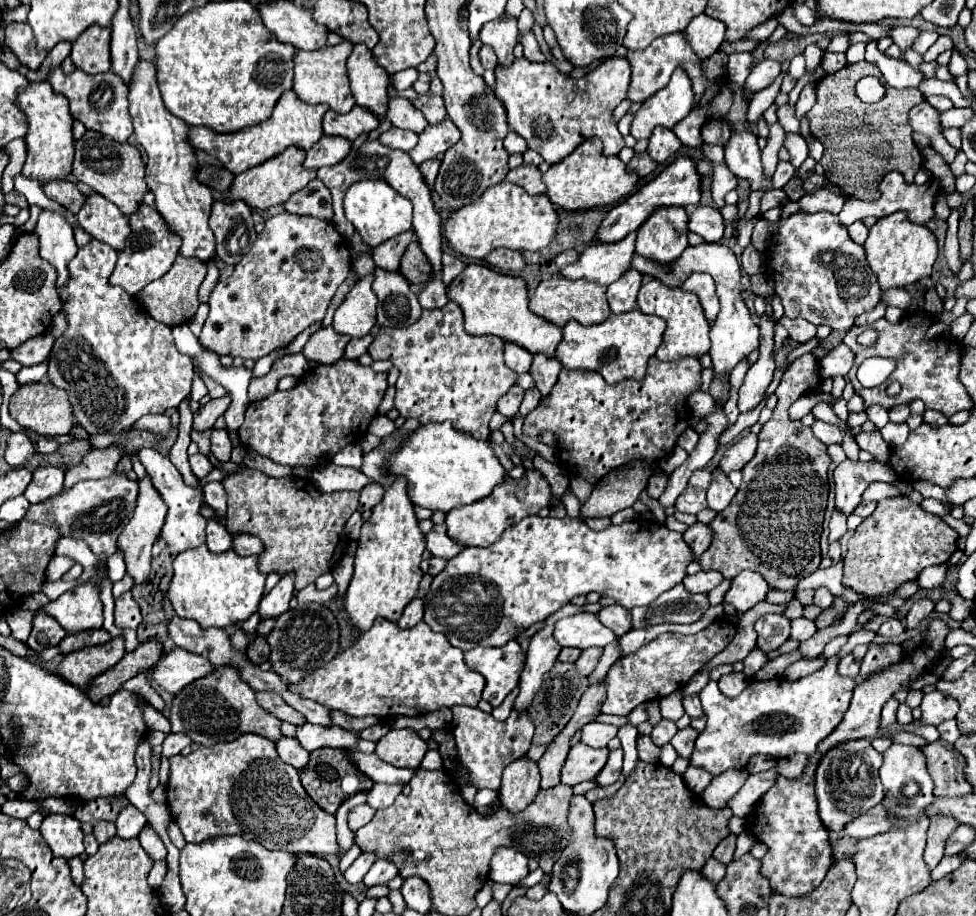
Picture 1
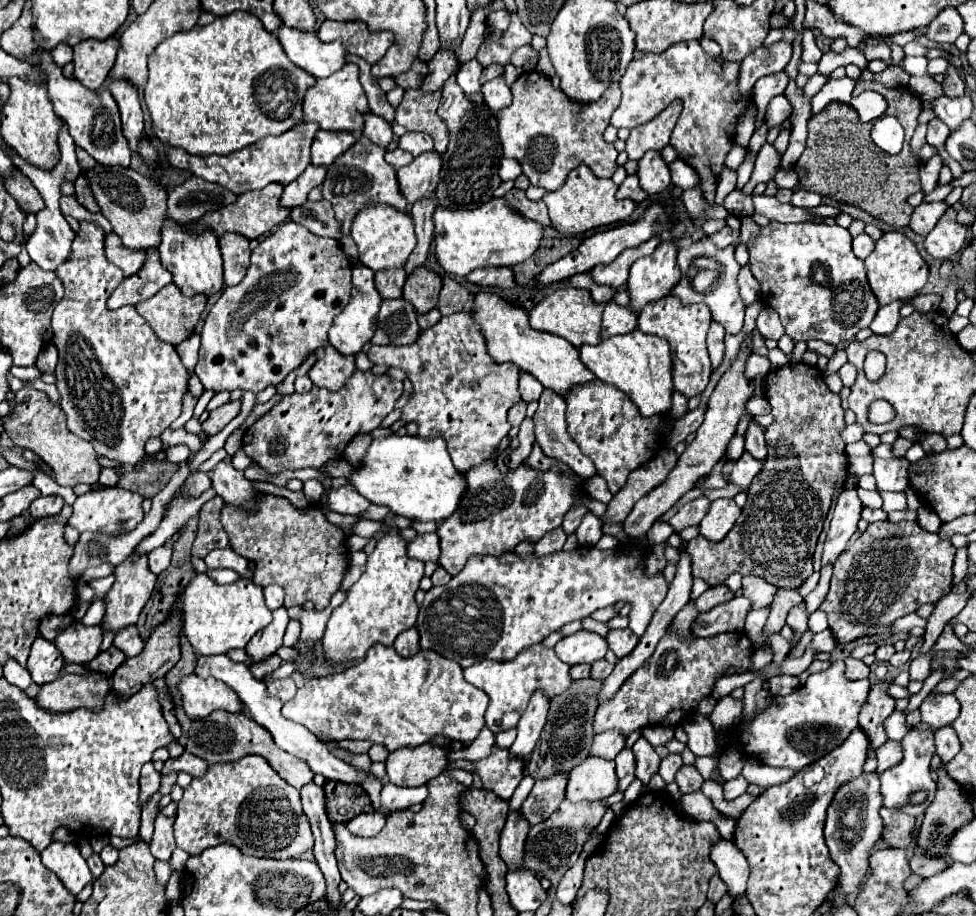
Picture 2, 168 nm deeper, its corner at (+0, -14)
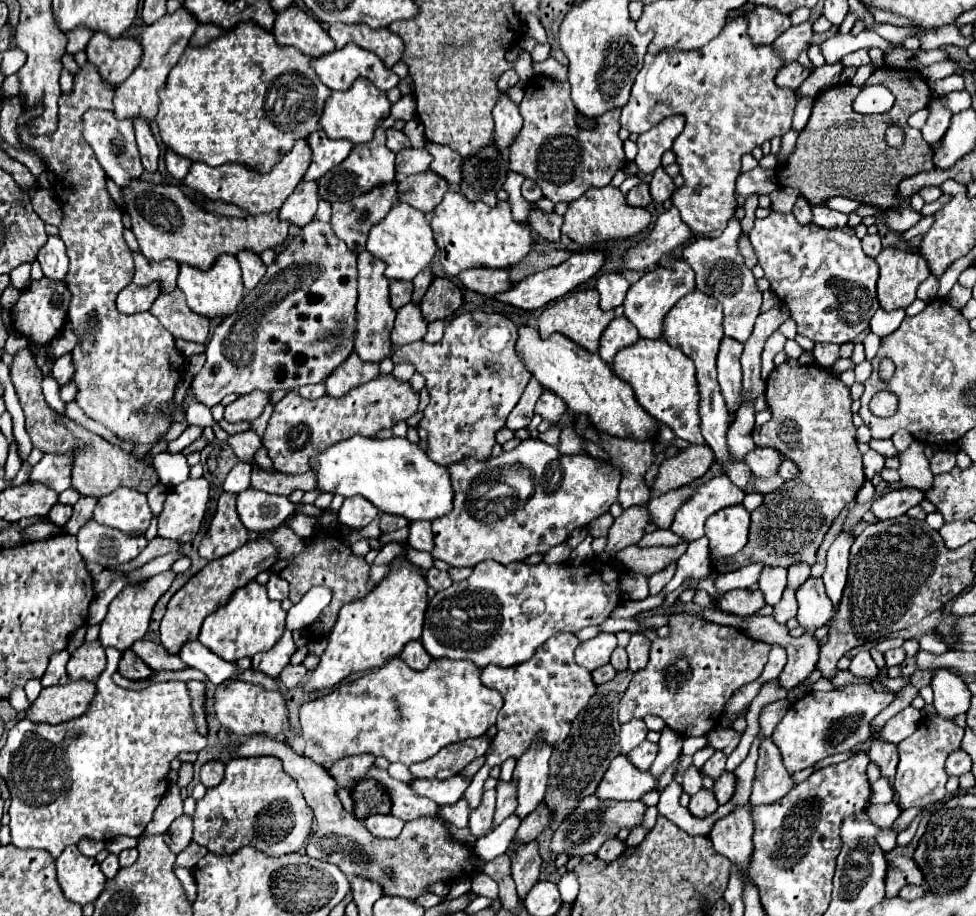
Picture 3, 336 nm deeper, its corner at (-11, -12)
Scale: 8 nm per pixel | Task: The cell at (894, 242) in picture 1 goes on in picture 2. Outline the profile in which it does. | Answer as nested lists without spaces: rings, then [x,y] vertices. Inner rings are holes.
[[[885,232],[877,240],[875,250],[865,258],[865,268],[867,268],[869,286],[879,300],[879,306],[885,306],[893,300],[913,298],[915,294],[921,292],[921,288],[927,284],[929,278],[927,262],[921,258],[917,246],[901,232]]]

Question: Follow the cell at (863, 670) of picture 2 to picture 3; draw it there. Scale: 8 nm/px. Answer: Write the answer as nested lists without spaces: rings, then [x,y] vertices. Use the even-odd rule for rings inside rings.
[[[858,652],[852,662],[850,662],[850,668],[848,668],[854,676],[860,676],[860,678],[874,678],[878,674],[878,668],[870,656],[870,652]]]

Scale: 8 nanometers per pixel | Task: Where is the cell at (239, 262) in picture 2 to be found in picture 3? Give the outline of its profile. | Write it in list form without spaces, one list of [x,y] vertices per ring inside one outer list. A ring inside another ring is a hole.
[[[240,252],[238,256],[238,262],[242,266],[242,280],[244,280],[244,286],[246,290],[250,292],[252,288],[256,288],[256,284],[262,280],[262,276],[266,274],[266,266],[264,262],[260,260],[260,256],[252,254],[252,252]]]

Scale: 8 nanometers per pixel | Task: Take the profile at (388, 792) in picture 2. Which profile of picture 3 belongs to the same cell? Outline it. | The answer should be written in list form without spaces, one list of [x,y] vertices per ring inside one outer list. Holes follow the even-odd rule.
[[[456,774],[446,780],[416,780],[412,784],[412,790],[434,800],[438,806],[452,806],[464,796],[470,782],[472,778],[462,778],[460,774]]]

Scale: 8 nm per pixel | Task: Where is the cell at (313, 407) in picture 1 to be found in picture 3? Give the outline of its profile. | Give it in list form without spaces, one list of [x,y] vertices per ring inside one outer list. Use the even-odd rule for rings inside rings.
[[[380,374],[368,384],[352,388],[340,398],[322,396],[318,400],[306,400],[296,392],[288,392],[274,408],[262,444],[274,468],[282,474],[302,474],[310,470],[310,458],[316,458],[328,446],[348,440],[354,434],[376,436],[384,428],[392,428],[398,422],[408,420],[418,410],[418,394],[404,382],[398,382],[392,374]]]

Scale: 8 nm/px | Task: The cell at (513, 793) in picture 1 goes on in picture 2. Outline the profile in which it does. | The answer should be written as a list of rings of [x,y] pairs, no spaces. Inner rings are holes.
[[[515,810],[509,812],[505,828],[501,832],[501,858],[505,860],[507,866],[511,866],[513,870],[521,868],[523,864],[523,842],[527,838],[529,832],[529,822]]]

